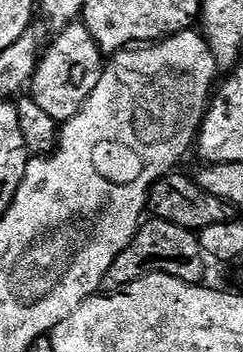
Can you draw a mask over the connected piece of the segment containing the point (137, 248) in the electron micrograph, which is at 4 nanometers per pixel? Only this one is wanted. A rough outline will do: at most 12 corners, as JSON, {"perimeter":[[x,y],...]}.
{"perimeter":[[149,218],[111,262],[104,287],[167,274],[201,284],[198,233]]}

